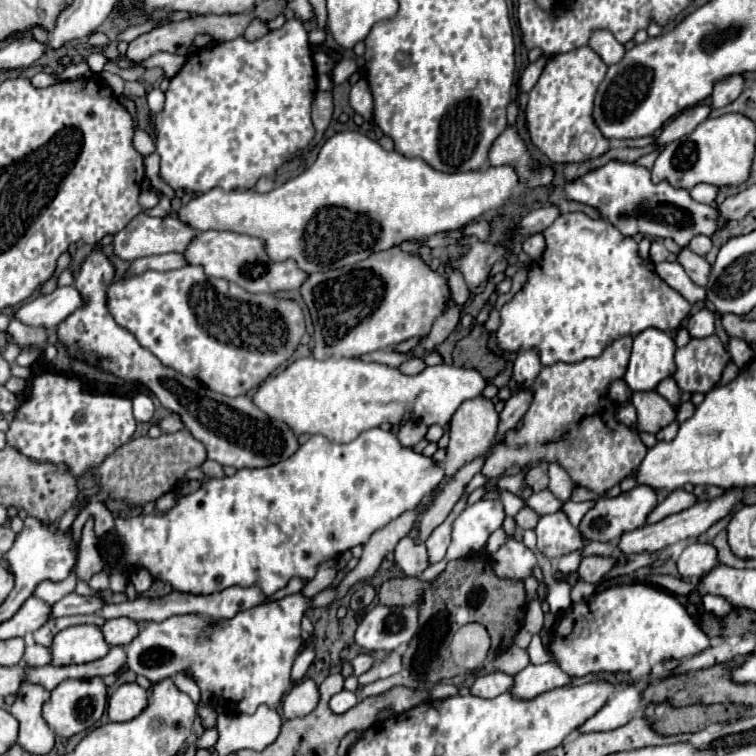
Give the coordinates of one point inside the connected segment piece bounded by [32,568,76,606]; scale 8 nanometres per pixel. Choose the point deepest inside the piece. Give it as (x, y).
(50, 592)

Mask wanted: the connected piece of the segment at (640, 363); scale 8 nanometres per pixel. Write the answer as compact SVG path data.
M648 328L634 336L634 346L624 374L624 382L632 392L654 390L664 378L676 372L676 344L670 334Z

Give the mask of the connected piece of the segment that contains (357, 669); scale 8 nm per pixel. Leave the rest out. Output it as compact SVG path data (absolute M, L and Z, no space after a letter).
M358 654L354 660L352 660L352 668L354 668L354 676L360 676L364 674L368 668L372 666L372 658L368 654Z

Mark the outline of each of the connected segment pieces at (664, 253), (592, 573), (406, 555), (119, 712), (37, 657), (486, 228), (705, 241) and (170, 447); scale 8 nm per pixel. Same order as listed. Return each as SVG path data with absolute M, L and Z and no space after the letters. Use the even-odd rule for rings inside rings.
M654 240L654 242L652 242L652 248L650 248L650 258L652 258L652 262L654 262L654 264L660 264L660 262L668 260L668 256L670 256L670 252L668 252L666 246L662 244L662 240Z
M590 556L590 558L582 558L580 568L578 568L578 576L590 584L596 584L604 574L608 574L612 568L616 566L616 558L608 556Z
M402 538L394 548L394 562L406 572L406 576L420 576L430 564L426 546L414 544L412 538Z
M122 684L108 698L108 716L112 722L136 718L148 704L148 692L138 684Z
M30 644L24 652L24 662L28 666L46 666L50 664L52 656L50 656L50 650L44 648L42 644Z
M478 222L478 224L466 226L464 232L466 232L466 234L474 234L474 236L478 236L480 240L490 240L490 224L486 224L486 222Z
M698 234L698 236L694 236L694 238L690 240L688 248L690 248L692 252L700 254L700 256L706 256L706 254L710 252L710 248L712 248L712 242L710 242L710 238L708 238L708 236L704 236L704 234Z
M182 430L174 434L162 434L160 438L132 438L128 444L110 454L94 472L94 476L100 478L98 484L104 488L104 492L110 492L112 498L122 498L132 506L144 506L146 502L156 500L172 490L174 482L178 482L190 468L200 466L204 460L204 444L192 438L188 430Z

